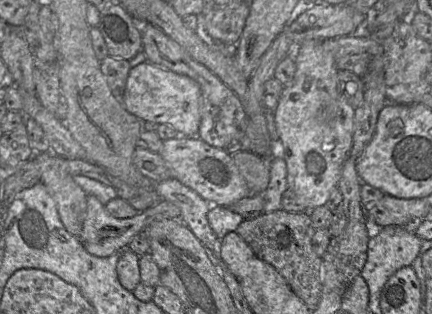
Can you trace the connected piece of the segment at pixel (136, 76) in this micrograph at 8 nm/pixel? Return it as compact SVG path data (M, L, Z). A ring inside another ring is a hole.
M145 62L131 68L121 102L143 122L171 125L179 136L196 137L201 120L201 90L192 78Z

